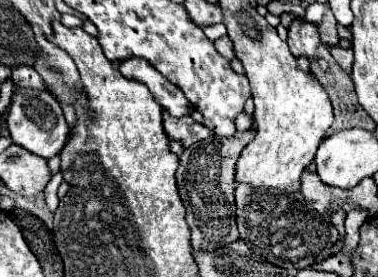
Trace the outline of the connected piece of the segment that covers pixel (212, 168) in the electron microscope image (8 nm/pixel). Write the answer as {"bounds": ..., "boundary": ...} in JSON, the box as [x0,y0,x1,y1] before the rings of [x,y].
{"bounds":[176,133,254,251],"boundary":[[[236,133],[234,137],[210,137],[194,143],[180,155],[176,181],[180,197],[186,207],[186,221],[192,229],[192,249],[214,251],[240,239],[236,229],[236,203],[234,203],[234,167],[242,149],[254,139],[254,133]]]}

